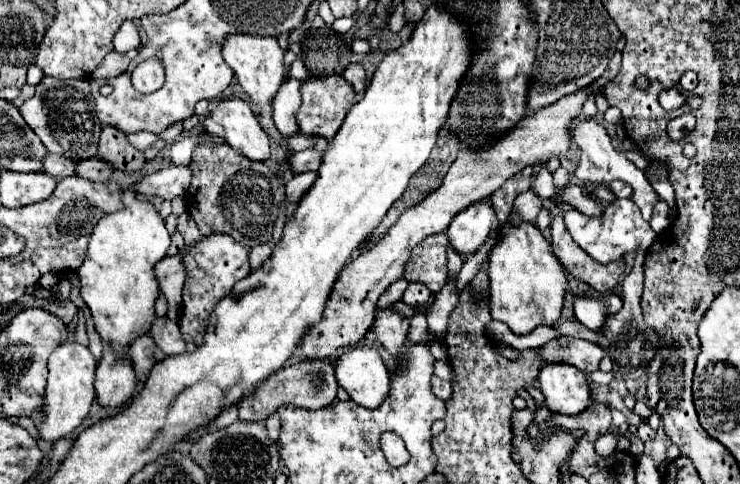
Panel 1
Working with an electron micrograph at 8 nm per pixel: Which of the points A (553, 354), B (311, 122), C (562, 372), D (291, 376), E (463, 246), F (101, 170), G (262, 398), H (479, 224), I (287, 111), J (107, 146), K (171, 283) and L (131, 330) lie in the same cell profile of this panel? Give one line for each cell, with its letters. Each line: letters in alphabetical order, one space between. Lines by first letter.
A
B
C
D G
E H
F
I
J
K
L

